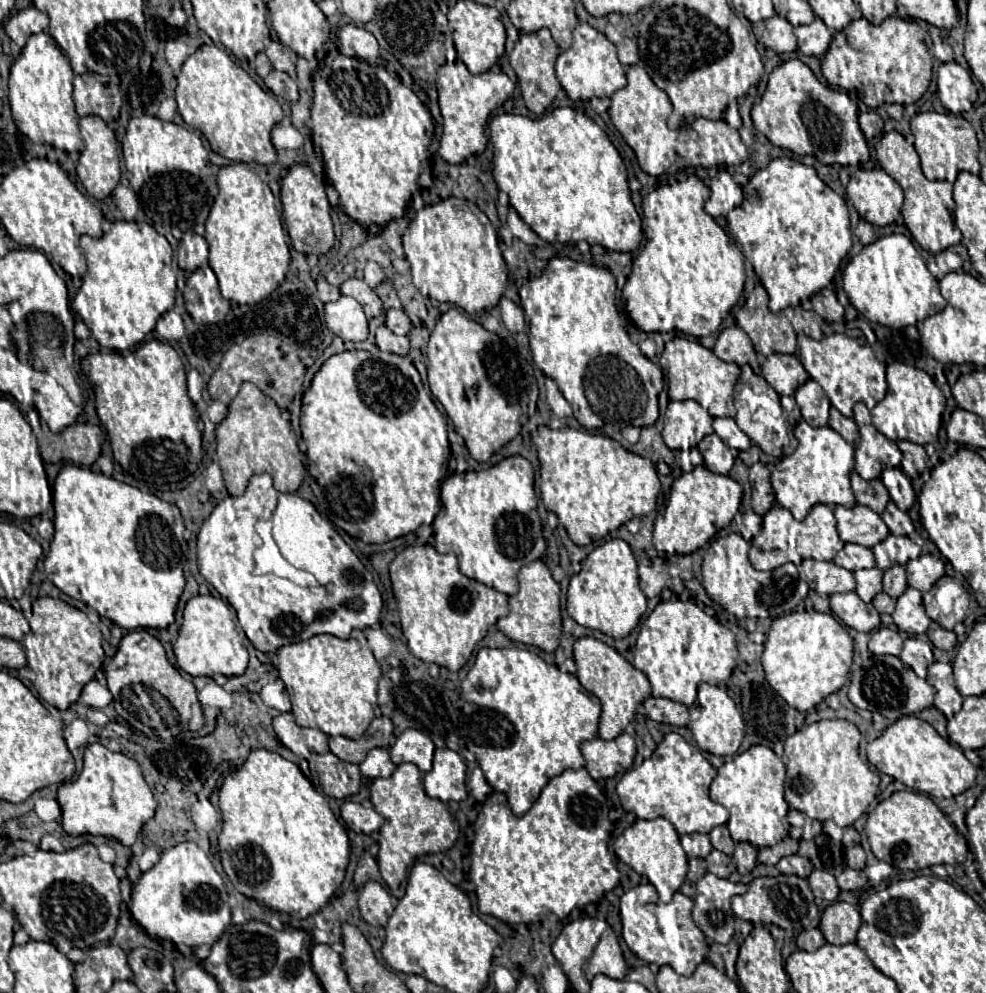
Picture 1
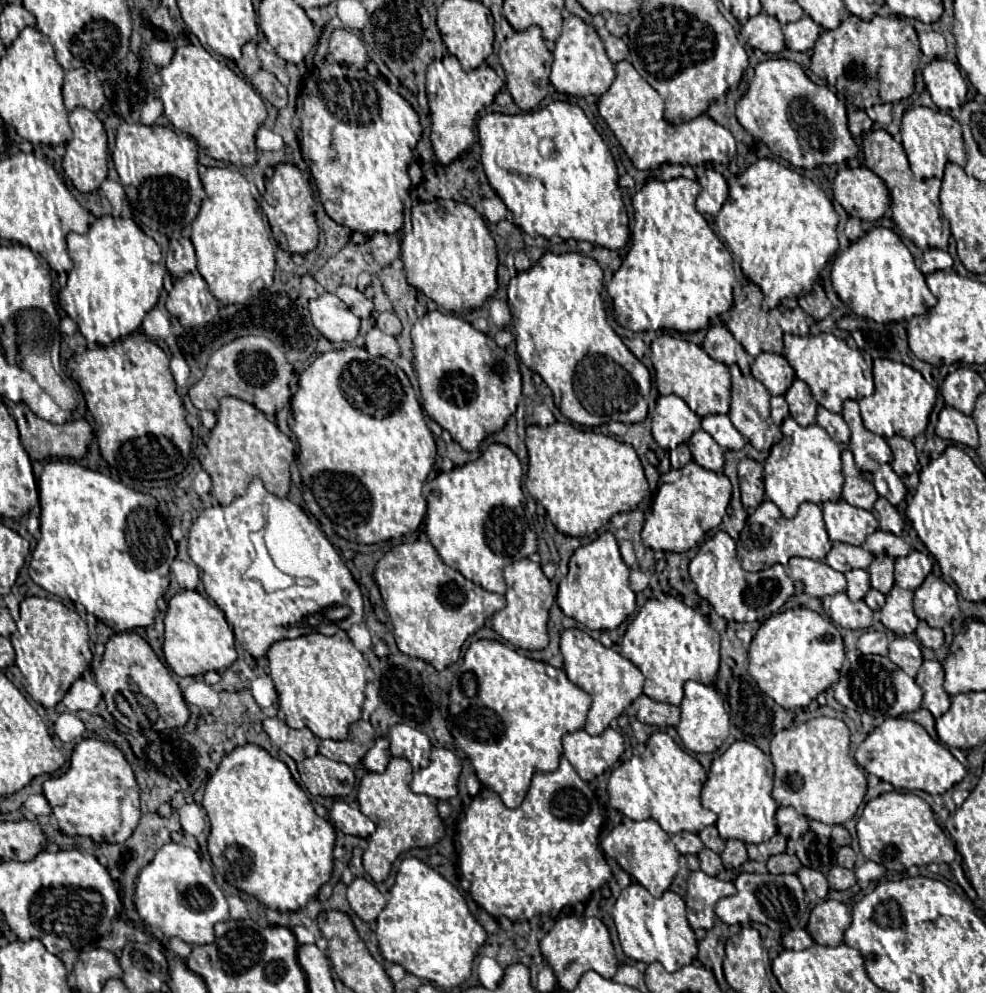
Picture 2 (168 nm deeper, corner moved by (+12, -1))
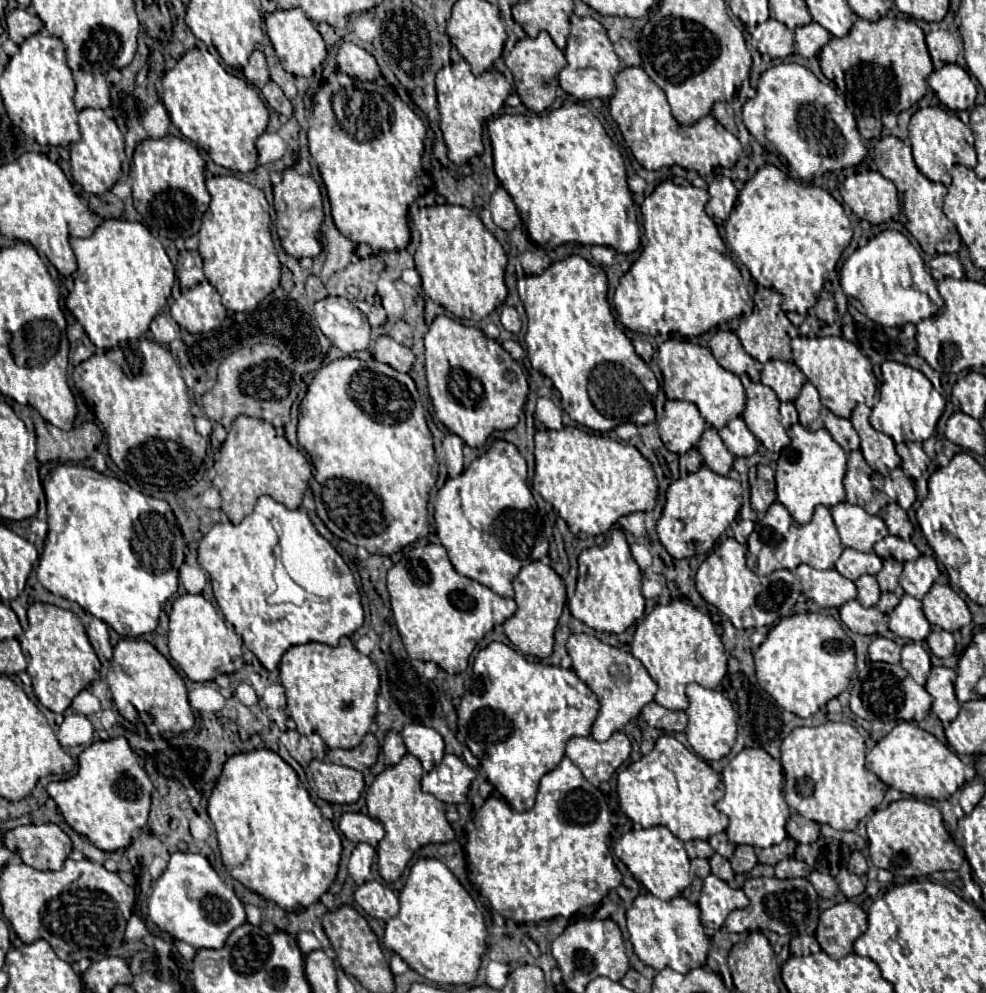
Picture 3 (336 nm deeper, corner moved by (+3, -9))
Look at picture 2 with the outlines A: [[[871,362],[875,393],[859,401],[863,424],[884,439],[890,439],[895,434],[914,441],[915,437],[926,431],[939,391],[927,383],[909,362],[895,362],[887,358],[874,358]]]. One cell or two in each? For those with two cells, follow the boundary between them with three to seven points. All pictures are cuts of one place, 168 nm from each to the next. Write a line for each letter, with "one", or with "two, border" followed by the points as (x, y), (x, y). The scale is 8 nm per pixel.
A: one

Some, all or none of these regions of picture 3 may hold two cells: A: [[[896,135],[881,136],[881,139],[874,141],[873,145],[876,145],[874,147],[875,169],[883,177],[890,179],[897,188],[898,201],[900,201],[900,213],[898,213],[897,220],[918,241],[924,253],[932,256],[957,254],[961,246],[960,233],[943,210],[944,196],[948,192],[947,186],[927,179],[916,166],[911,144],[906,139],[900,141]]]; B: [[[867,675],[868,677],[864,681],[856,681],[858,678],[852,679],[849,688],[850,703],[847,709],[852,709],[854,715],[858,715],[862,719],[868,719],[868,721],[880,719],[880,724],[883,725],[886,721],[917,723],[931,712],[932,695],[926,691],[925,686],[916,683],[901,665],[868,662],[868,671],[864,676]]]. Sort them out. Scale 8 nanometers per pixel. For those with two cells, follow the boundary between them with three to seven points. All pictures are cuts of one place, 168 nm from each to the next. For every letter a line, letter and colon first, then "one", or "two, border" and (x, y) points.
A: one
B: one

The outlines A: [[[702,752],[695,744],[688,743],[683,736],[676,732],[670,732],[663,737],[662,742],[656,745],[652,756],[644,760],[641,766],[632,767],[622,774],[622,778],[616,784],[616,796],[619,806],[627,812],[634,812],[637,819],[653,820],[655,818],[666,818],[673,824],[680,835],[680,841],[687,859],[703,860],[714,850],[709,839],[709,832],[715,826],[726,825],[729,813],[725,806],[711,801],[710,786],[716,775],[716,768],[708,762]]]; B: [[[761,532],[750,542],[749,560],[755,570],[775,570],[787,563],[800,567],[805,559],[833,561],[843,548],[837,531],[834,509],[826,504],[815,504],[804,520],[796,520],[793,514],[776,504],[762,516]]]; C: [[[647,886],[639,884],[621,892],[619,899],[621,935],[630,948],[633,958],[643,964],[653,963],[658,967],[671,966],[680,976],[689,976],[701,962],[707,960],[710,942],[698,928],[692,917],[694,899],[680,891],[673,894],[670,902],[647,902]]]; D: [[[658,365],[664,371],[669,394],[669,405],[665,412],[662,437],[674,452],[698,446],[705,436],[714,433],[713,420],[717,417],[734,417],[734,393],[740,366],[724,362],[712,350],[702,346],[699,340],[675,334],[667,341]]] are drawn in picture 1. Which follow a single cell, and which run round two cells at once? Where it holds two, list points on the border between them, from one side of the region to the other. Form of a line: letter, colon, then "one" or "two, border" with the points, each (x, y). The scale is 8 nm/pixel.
A: two, border (707, 835), (694, 832), (680, 836)
B: one
C: one
D: two, border (670, 400), (690, 398), (704, 407), (714, 417)

